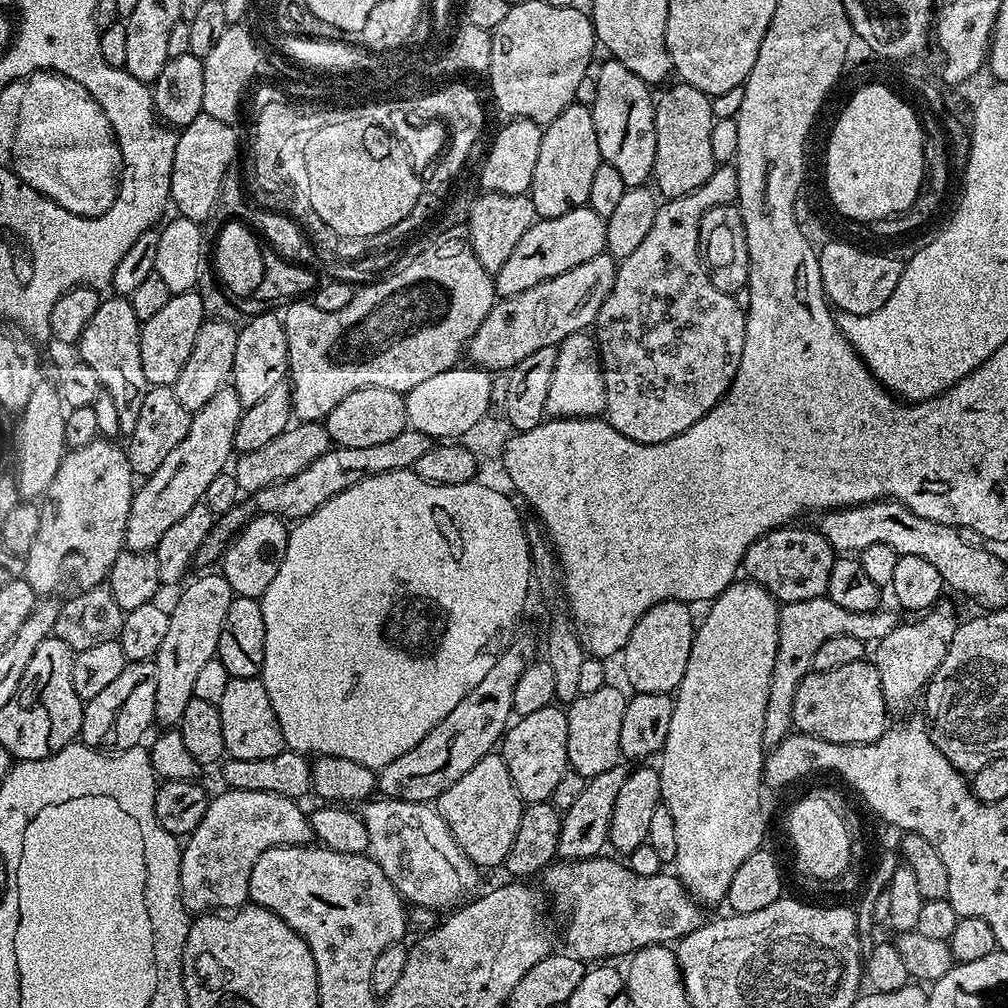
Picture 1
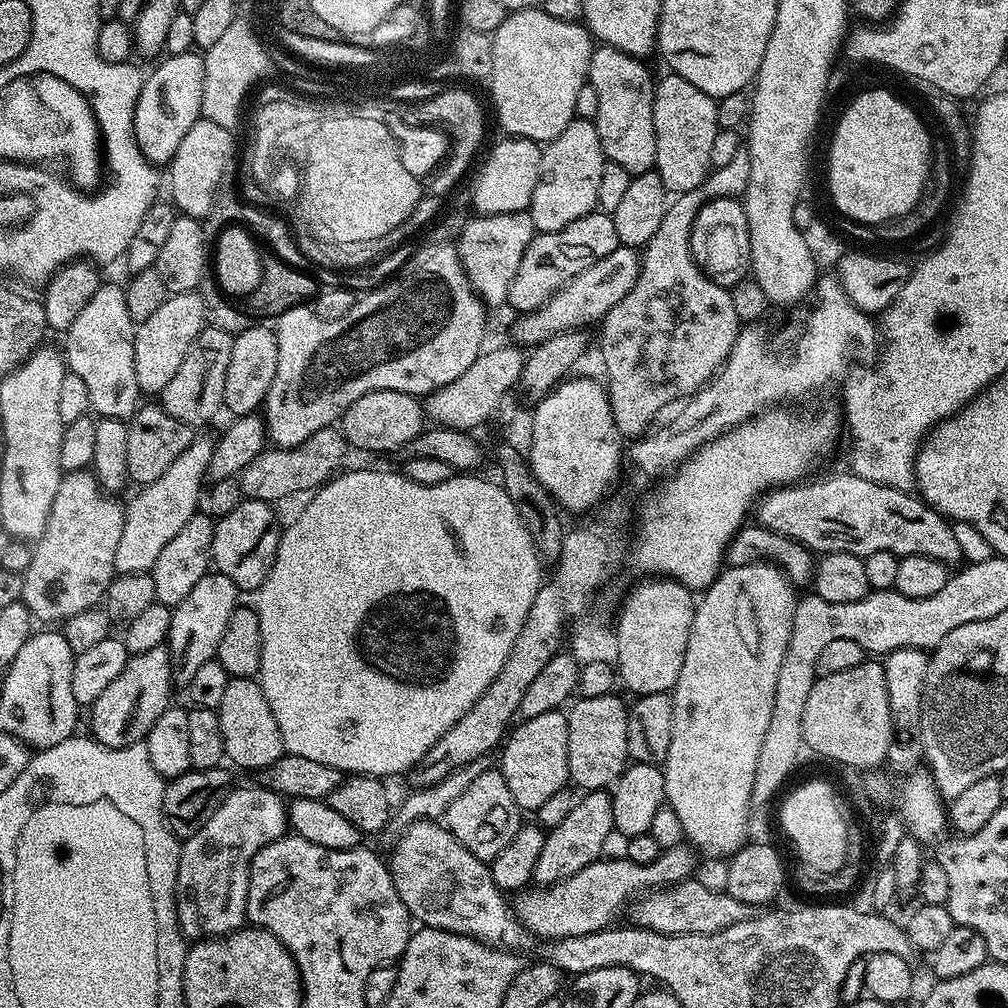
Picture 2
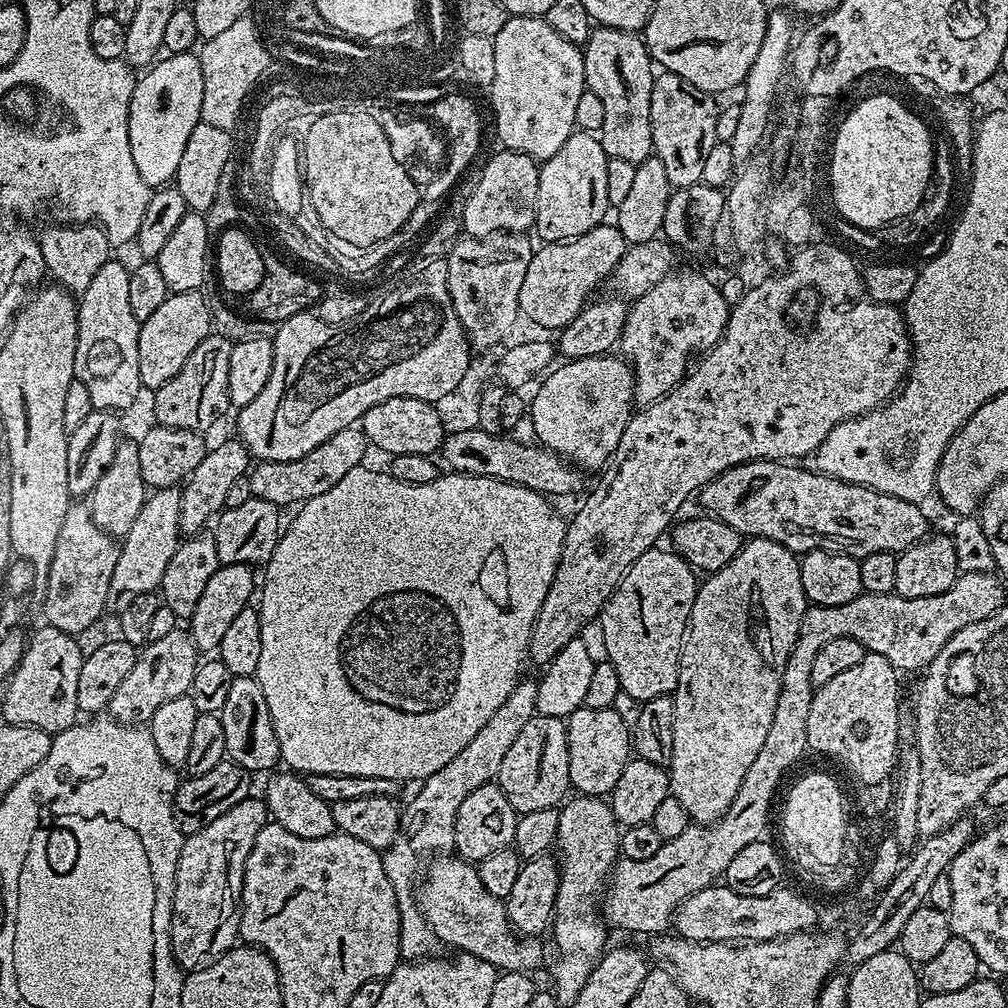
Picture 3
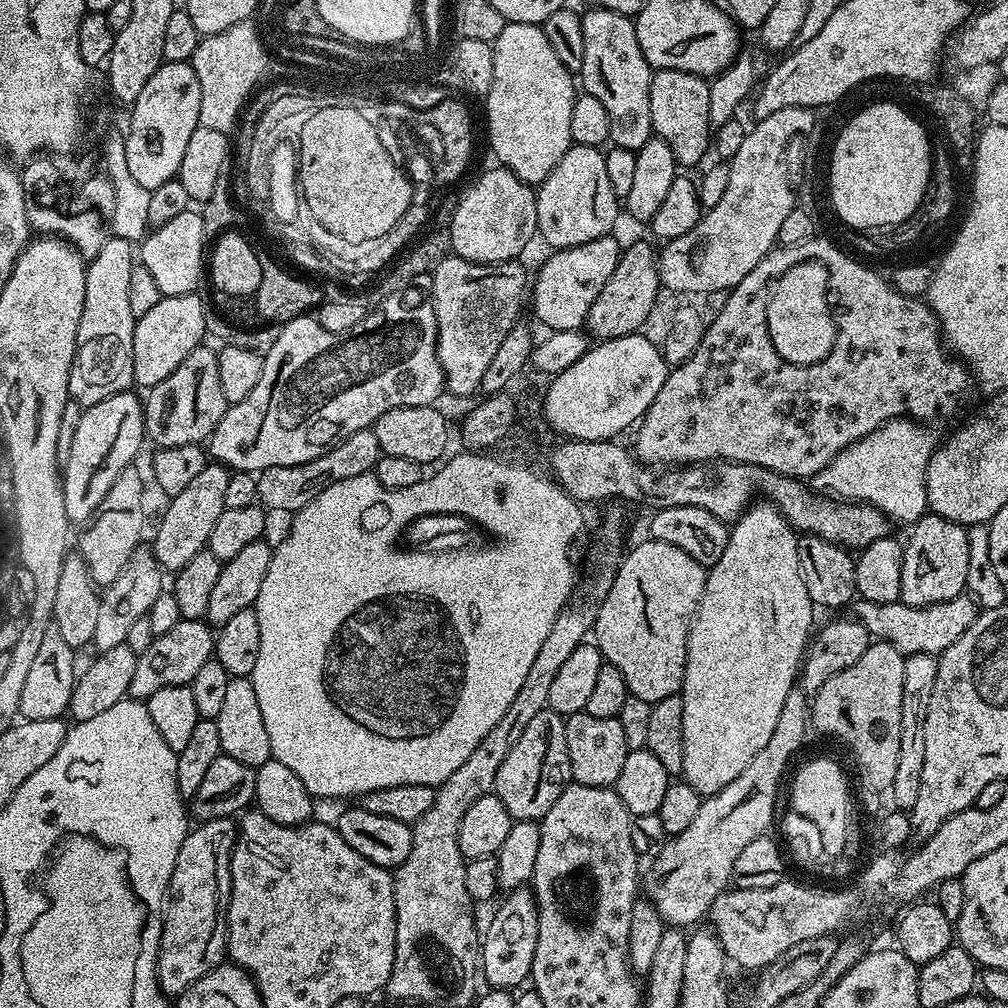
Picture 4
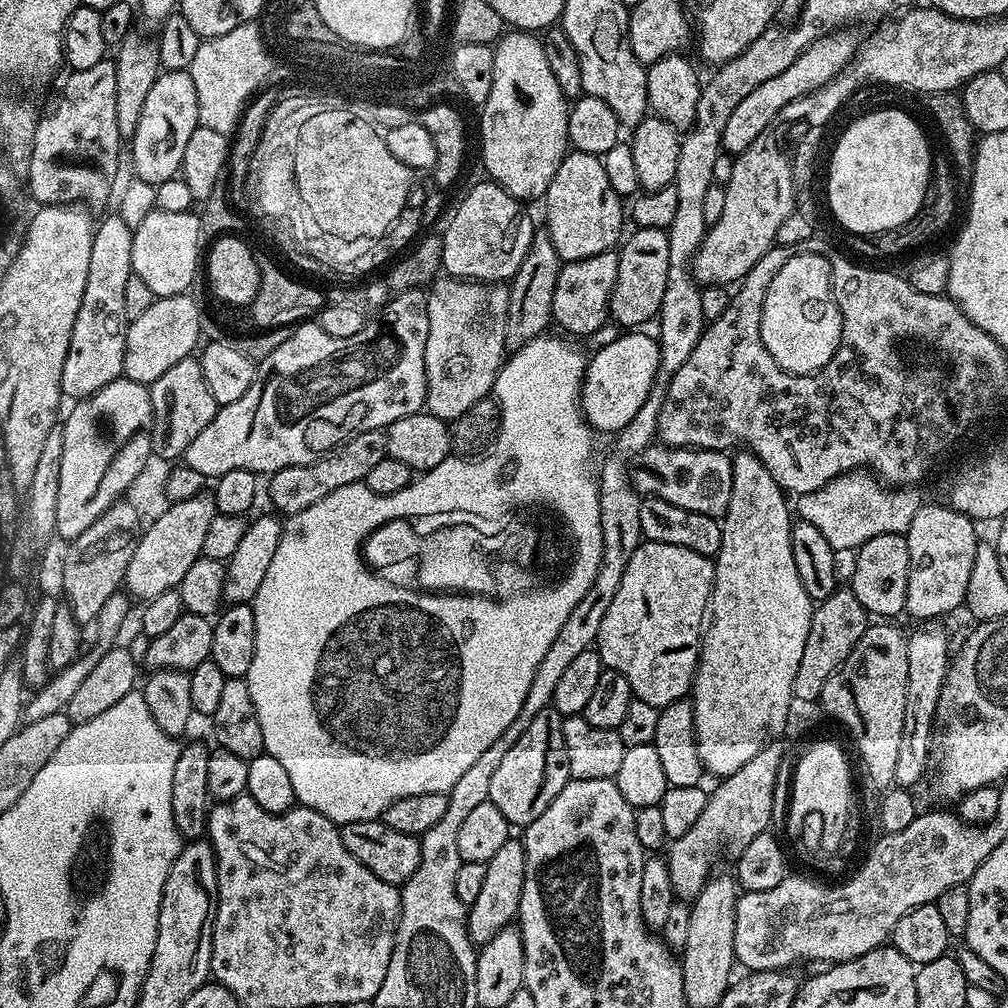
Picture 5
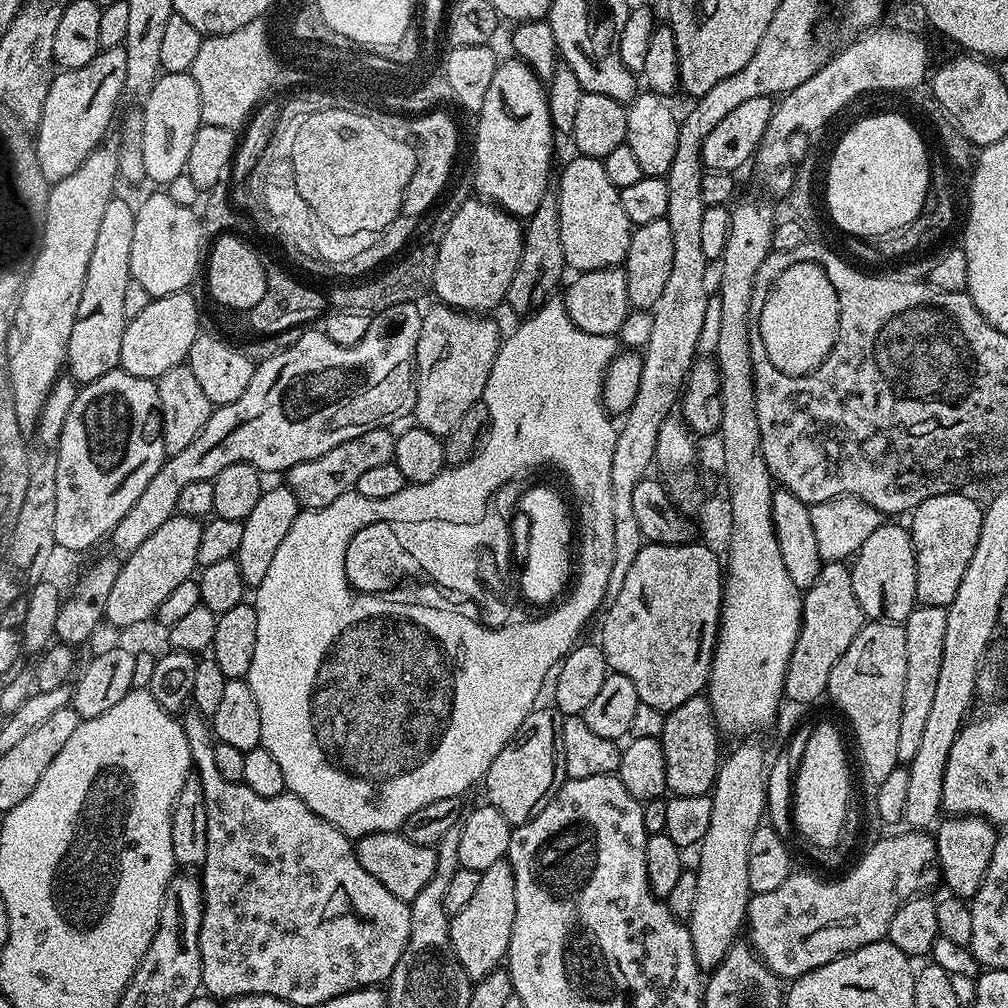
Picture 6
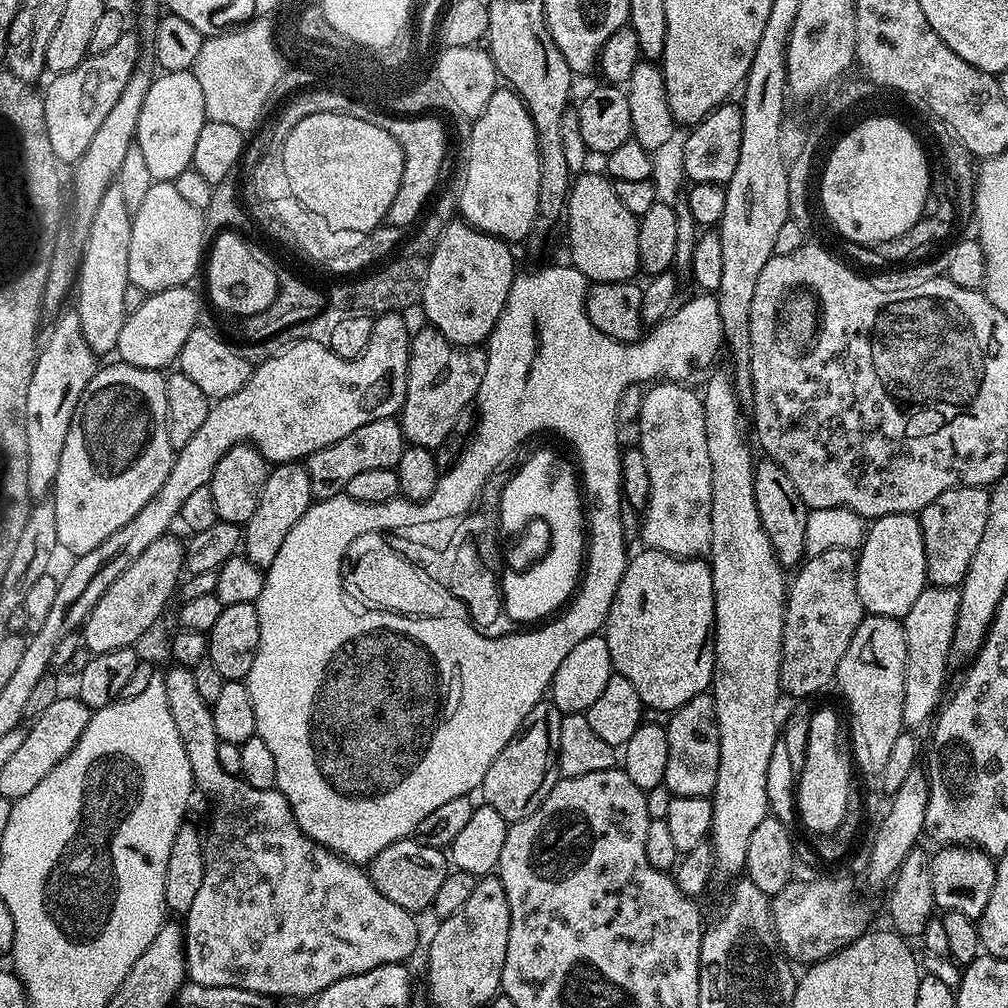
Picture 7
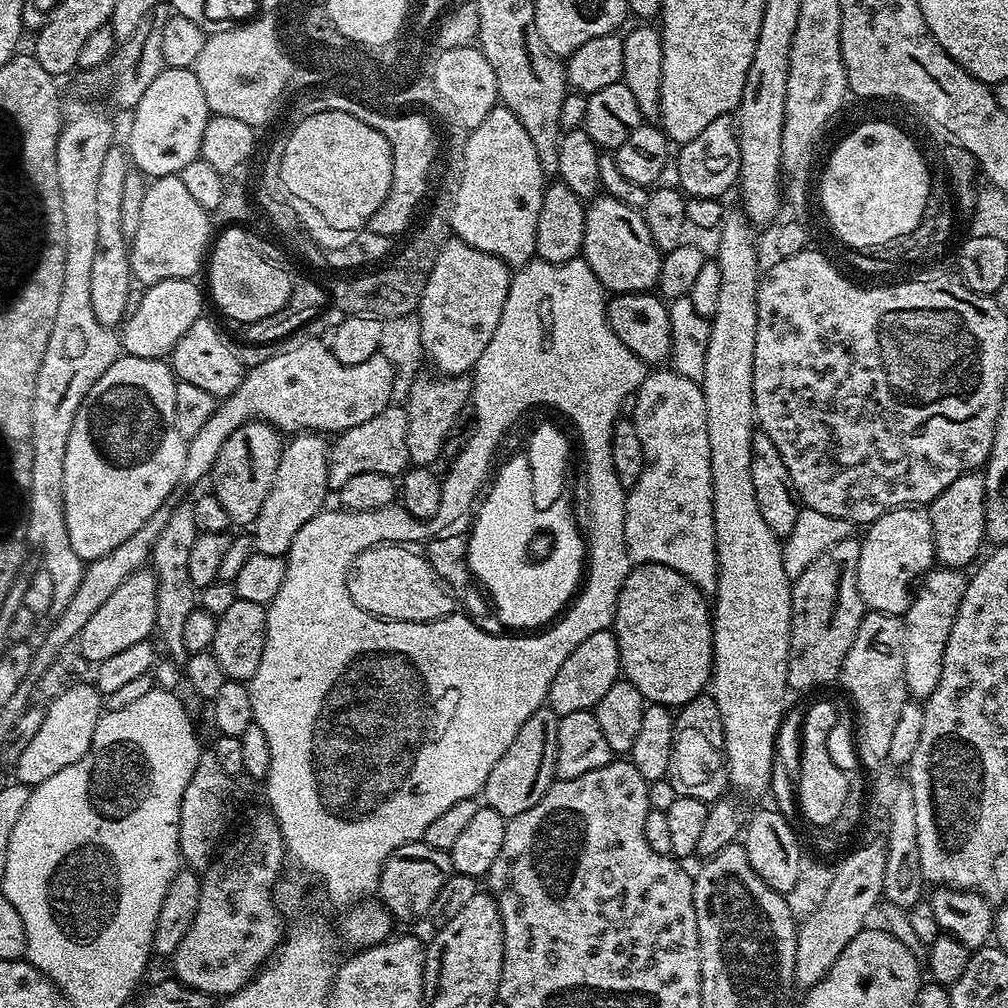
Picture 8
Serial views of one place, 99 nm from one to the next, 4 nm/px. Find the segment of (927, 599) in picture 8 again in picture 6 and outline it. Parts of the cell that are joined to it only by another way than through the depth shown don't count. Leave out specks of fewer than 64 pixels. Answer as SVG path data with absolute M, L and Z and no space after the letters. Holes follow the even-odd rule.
M919 605L904 622L906 634L906 685L902 698L902 727L898 730L898 758L907 762L914 758L918 742L922 742L922 726L934 702L939 667L942 666L943 639L946 638L947 609Z

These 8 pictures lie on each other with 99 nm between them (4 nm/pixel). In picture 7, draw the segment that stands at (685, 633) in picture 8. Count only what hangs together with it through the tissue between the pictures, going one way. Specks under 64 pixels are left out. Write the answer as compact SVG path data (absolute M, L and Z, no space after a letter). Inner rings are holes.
M644 548L629 559L602 635L606 646L610 646L613 669L630 680L645 709L657 708L663 714L671 714L690 698L709 691L716 657L712 652L715 634L714 582L707 559L671 556L653 548Z

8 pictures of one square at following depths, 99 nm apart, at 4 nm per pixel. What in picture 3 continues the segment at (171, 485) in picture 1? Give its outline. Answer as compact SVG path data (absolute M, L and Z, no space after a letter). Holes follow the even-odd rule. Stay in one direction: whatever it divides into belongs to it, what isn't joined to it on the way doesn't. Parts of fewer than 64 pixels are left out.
M180 488L155 489L147 497L129 532L122 537L118 562L114 562L114 575L110 577L108 608L121 610L129 606L138 594L156 592L162 582L162 574L166 574L166 566L170 566L170 558L174 558L176 546L181 539Z

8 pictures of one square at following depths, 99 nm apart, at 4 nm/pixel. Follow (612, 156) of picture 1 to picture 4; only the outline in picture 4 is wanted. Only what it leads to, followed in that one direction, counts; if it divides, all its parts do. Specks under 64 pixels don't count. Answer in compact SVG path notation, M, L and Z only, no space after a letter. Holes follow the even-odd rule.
M593 6L581 15L580 21L582 70L578 73L579 83L585 93L598 98L605 106L609 115L608 140L617 148L635 153L654 136L650 122L650 86L654 69L646 62L642 46L638 46L633 17Z

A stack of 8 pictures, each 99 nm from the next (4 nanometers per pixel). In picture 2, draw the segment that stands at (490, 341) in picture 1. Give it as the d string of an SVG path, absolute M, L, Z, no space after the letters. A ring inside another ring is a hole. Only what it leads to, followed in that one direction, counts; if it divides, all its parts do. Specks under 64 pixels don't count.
M621 246L606 254L606 258L594 262L594 266L586 266L582 274L567 280L541 308L515 317L515 343L535 346L546 342L546 338L554 338L554 334L584 330L589 327L587 324L595 325L603 320L606 313L614 310L614 306L618 306L618 302L630 294L640 273L640 257L641 253L637 249Z

